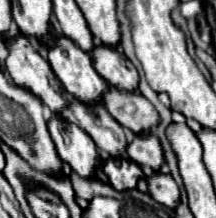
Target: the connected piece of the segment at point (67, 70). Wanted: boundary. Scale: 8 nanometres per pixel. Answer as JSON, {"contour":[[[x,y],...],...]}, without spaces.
{"contour":[[[55,33],[55,45],[47,49],[47,61],[69,95],[89,99],[89,103],[101,101],[107,83],[97,75],[97,71],[93,71],[89,53],[77,47],[71,39]]]}

